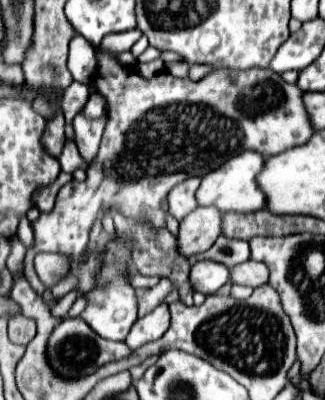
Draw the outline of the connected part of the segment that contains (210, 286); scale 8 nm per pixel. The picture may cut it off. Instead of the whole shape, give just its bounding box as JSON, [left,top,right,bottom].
[190,260,230,296]

